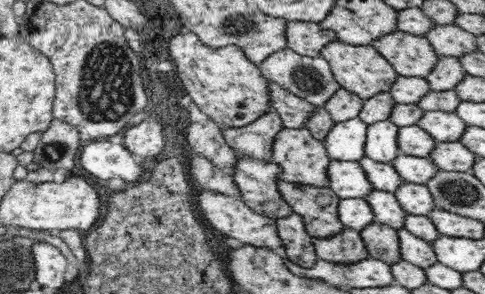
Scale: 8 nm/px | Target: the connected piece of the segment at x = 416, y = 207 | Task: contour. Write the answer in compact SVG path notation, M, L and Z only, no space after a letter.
M405 182L394 192L394 195L407 215L425 216L438 208L432 192L426 185Z

